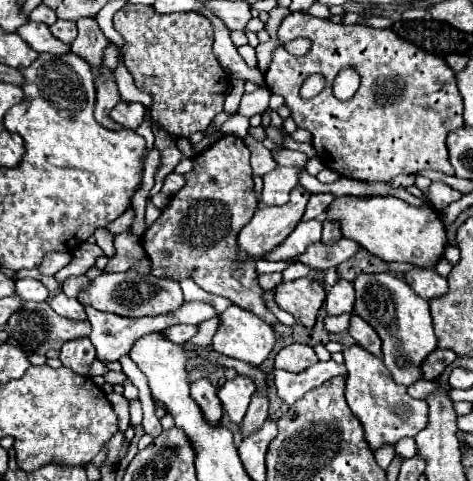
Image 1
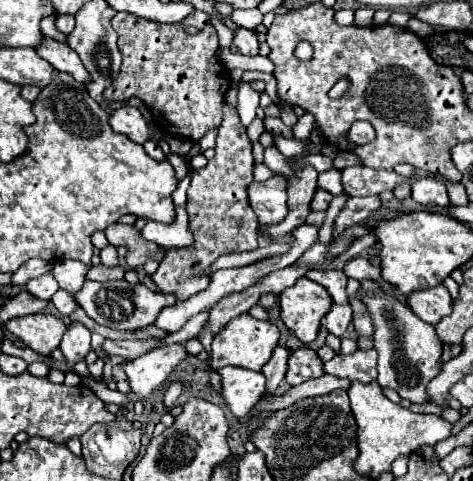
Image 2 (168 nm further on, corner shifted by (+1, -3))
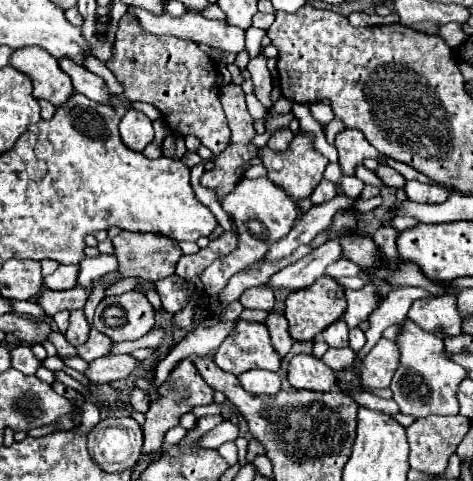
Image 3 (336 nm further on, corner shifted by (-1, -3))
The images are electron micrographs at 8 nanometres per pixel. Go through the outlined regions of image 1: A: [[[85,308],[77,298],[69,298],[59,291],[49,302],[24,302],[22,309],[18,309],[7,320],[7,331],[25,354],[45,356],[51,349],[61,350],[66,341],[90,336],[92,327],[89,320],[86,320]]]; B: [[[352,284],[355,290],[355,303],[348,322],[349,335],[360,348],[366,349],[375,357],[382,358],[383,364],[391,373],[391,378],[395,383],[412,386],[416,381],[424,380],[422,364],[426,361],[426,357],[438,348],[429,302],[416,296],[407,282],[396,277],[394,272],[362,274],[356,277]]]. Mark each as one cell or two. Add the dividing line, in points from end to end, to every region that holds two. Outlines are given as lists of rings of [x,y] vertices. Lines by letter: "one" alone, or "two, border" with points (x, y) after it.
A: two, border (48, 302), (51, 307), (63, 316), (85, 320)
B: two, border (353, 312), (358, 314), (379, 337), (382, 357)

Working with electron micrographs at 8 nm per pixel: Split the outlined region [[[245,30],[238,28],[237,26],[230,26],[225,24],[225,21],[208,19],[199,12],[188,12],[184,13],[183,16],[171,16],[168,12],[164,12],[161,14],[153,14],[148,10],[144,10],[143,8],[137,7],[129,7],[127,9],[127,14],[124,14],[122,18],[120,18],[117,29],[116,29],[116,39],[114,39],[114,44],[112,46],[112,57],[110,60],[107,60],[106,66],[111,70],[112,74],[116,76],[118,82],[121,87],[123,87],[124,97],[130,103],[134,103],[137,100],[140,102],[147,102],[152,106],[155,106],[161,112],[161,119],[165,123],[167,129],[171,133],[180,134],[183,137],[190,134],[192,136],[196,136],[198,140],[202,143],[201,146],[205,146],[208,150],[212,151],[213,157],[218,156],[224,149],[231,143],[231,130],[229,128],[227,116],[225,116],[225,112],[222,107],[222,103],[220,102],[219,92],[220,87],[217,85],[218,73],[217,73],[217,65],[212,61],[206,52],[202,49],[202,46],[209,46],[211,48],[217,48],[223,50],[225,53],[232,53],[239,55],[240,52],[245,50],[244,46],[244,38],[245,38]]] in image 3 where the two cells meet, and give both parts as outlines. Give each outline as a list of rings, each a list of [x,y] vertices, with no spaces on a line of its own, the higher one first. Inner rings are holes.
[[[129,7],[127,13],[130,13],[131,16],[135,16],[138,24],[141,24],[144,31],[151,32],[154,35],[177,36],[185,40],[193,40],[193,42],[201,46],[209,46],[223,50],[225,53],[230,52],[237,55],[245,50],[245,30],[237,26],[227,25],[225,21],[205,18],[205,16],[202,16],[199,12],[188,12],[187,14],[184,13],[183,16],[177,17],[171,16],[168,12],[153,14],[143,8]]]
[[[127,13],[119,20],[116,39],[112,46],[112,57],[107,60],[106,66],[118,79],[123,87],[124,97],[130,103],[138,100],[155,106],[161,112],[161,119],[171,133],[180,134],[183,137],[188,134],[196,136],[202,143],[201,146],[212,151],[215,157],[231,143],[231,130],[219,98],[217,65],[210,57],[204,52],[202,46],[193,40],[185,40],[172,35],[154,35],[144,31],[135,16]]]

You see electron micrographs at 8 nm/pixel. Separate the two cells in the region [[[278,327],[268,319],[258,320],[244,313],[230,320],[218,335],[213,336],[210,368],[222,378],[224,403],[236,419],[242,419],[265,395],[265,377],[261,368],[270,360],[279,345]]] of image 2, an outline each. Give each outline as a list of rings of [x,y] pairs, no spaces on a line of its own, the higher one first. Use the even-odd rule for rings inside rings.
[[[247,313],[236,316],[218,335],[213,336],[210,368],[217,371],[230,365],[261,371],[264,364],[270,360],[276,346],[279,345],[280,338],[278,327],[268,319],[258,320]]]
[[[225,366],[217,370],[222,378],[224,403],[236,419],[242,419],[265,395],[265,377],[262,371],[235,366]]]

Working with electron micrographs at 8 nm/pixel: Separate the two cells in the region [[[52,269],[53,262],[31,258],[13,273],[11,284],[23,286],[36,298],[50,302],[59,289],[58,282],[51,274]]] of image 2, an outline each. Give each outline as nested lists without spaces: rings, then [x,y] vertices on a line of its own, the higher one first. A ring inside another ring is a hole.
[[[31,258],[13,273],[11,284],[22,287],[26,285],[28,280],[51,273],[52,269],[53,262],[48,262],[41,258]]]
[[[47,273],[38,278],[28,280],[26,285],[23,285],[23,288],[33,296],[36,296],[36,298],[50,302],[52,297],[56,295],[59,285],[54,276],[51,273]]]

